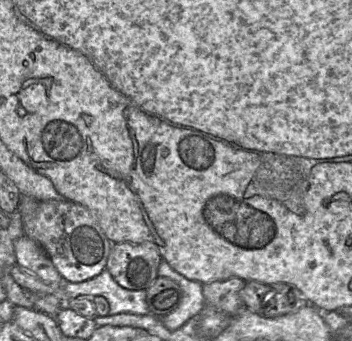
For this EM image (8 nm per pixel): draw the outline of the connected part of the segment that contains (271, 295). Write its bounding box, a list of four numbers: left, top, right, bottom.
[260,282,308,318]

